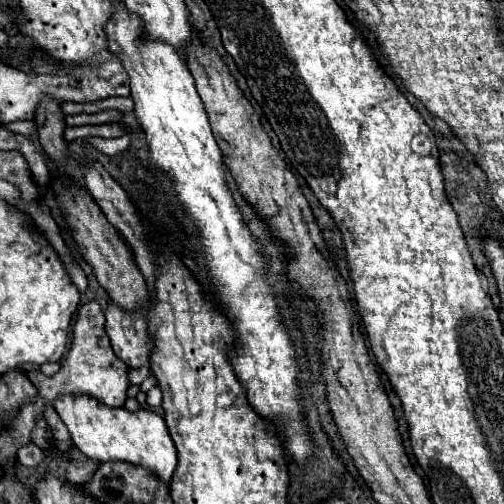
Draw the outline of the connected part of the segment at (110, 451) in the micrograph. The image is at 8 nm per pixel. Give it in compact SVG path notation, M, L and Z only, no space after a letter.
M62 395L54 401L54 409L68 427L74 445L86 457L96 459L100 463L112 459L128 461L134 465L148 467L166 483L172 479L178 461L174 451L174 441L170 439L164 419L152 409L142 409L142 407L138 411L128 411L126 407L112 409L90 395Z

